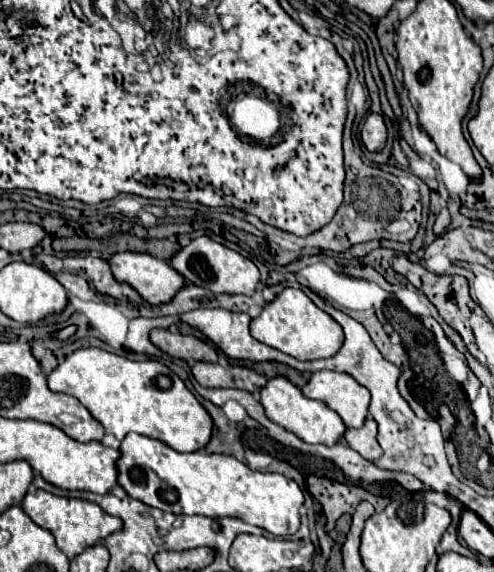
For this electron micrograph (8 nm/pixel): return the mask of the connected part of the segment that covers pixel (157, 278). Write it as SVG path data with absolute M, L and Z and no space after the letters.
M120 252L108 260L120 284L130 284L148 304L170 302L184 286L184 278L164 260L142 252Z

